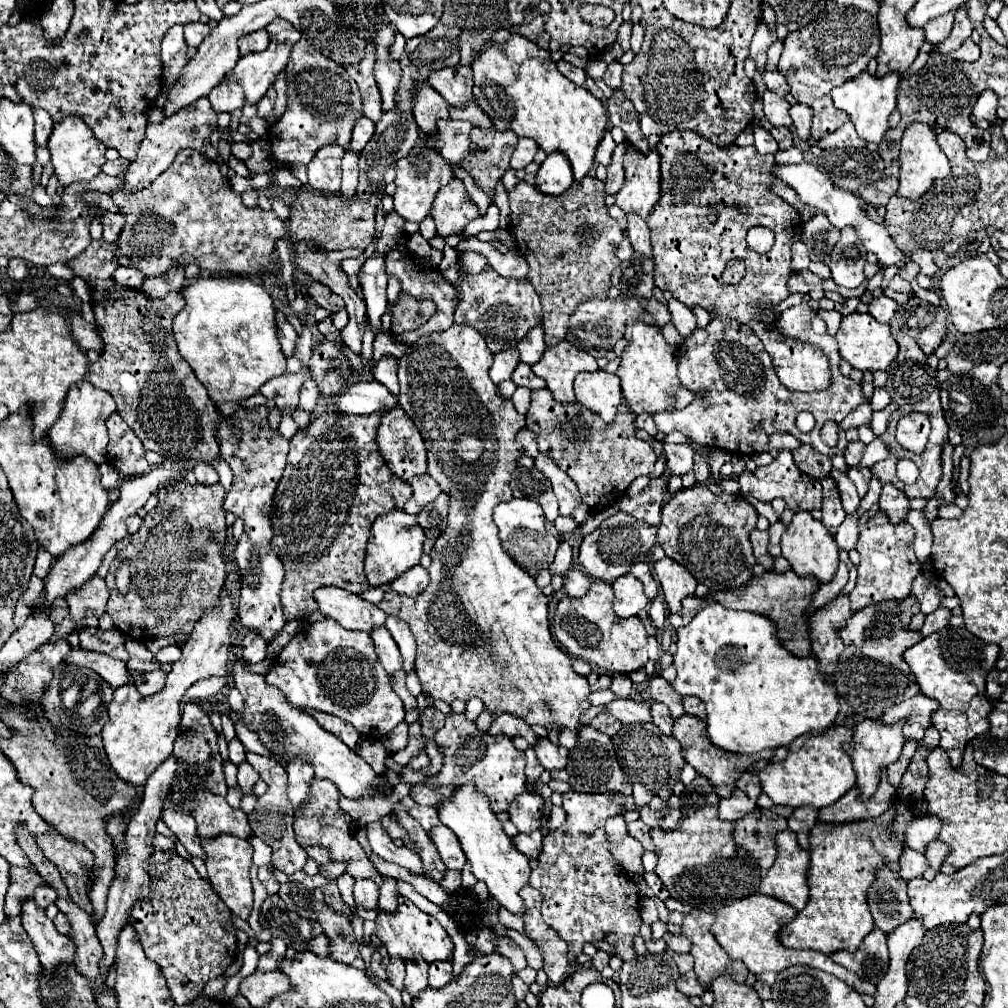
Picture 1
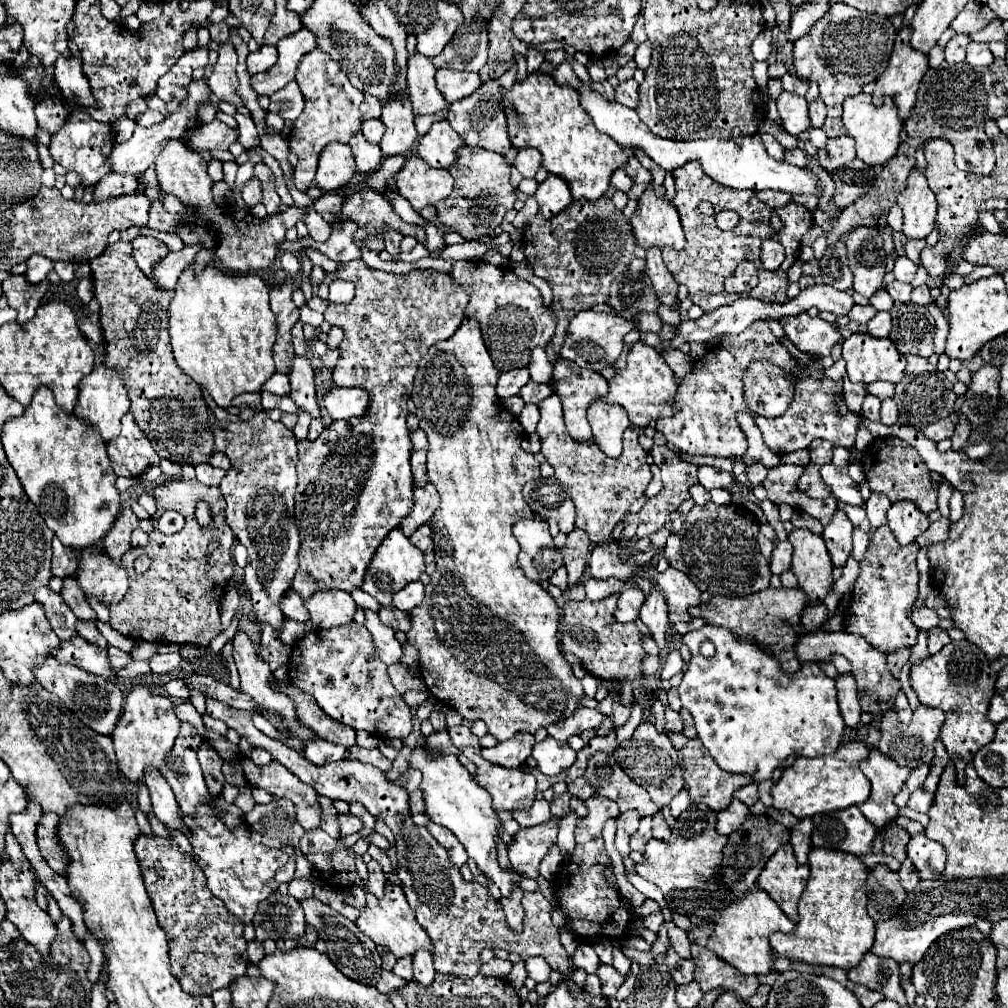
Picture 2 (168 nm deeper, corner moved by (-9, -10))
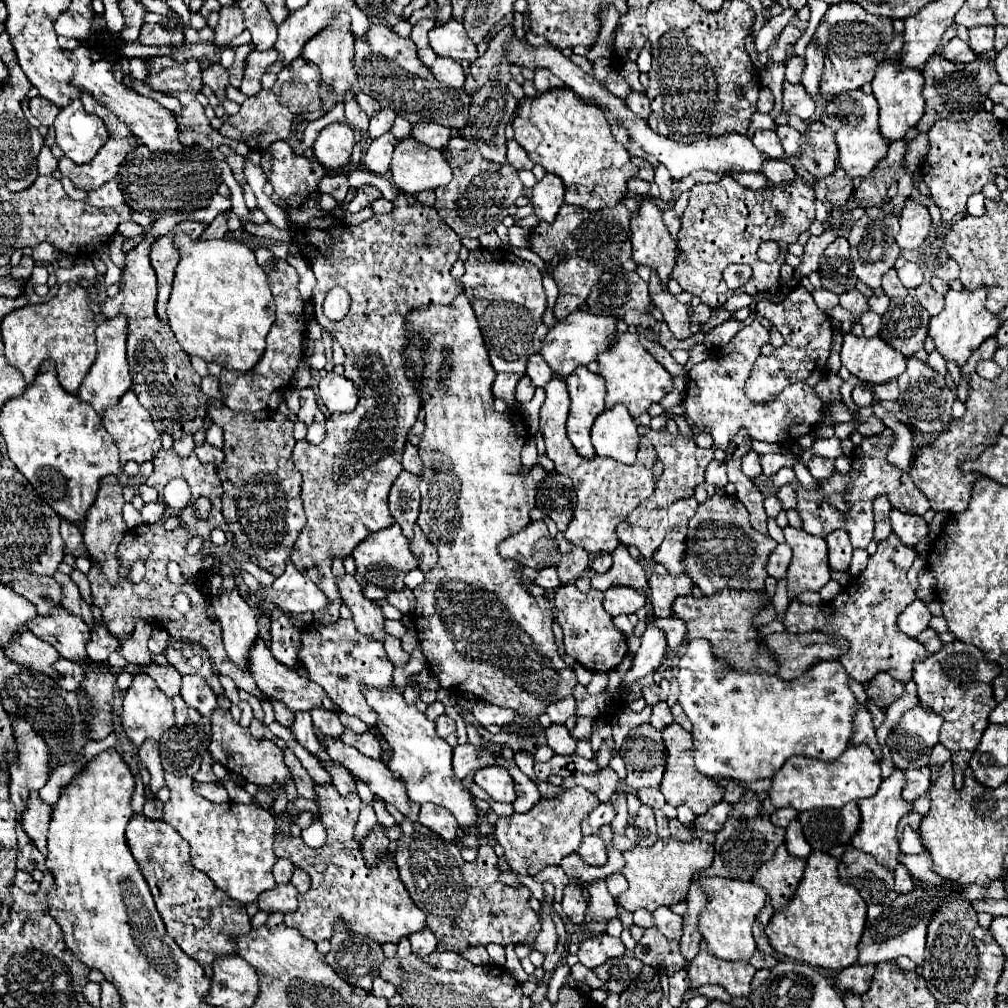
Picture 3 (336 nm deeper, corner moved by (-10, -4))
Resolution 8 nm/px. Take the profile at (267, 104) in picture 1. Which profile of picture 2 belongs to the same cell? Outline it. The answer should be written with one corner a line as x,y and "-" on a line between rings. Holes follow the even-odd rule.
296,81
288,83
288,87
276,91
270,97
270,113
280,115
282,119
292,119
294,121
302,113
302,107
304,107
304,97
300,95
300,89
298,89

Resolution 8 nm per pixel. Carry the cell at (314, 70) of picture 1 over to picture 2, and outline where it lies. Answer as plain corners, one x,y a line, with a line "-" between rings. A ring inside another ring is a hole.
314,49
308,55
304,55
296,73
296,81
300,85
306,105
302,115
294,121
288,145
290,145
290,151
298,155
294,183
300,191
308,191
308,187
312,185
316,169
318,169
318,159
324,147
332,141
348,143
360,131
360,125
362,125
360,105
364,101
364,93
352,87
348,77
340,71
338,63
334,63
332,59
318,63
318,53
322,51

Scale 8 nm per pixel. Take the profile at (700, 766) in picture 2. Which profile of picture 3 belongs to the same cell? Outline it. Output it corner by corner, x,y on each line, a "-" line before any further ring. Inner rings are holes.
671,723
669,727
663,729
663,743
667,749
665,773
661,779
661,793
665,795
665,801
673,807
687,805
695,815
705,815
713,805
721,801
721,789
717,789
715,779
697,773
697,769
693,767
693,739
683,727

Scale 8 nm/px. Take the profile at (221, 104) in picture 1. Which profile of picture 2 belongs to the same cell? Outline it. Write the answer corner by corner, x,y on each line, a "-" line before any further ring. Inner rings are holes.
224,43
218,49
218,59
214,71
208,77
212,93
234,107
244,107
244,99
238,95
238,75
236,75
236,51
232,43

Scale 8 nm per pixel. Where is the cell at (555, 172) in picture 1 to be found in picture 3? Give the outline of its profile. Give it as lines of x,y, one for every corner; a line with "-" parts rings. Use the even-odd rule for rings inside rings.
545,175
533,189
531,189
531,205
535,209
537,219
551,223
557,217
559,207
563,205
563,181
555,175

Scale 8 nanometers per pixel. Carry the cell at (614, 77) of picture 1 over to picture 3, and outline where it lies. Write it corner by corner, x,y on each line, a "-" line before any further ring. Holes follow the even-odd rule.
631,93
629,97
627,97
627,107
633,111
633,113
637,113
639,117
643,117
643,119
647,119
649,115
651,115
651,105
649,105
649,99
647,99
647,95
641,95
641,93

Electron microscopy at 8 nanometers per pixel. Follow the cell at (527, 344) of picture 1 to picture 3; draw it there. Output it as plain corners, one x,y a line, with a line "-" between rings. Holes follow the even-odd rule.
537,353
533,357
529,357
529,363
527,363
527,375
531,377
533,385
535,387
545,387
549,383
549,379
553,377
553,371
545,365
543,357

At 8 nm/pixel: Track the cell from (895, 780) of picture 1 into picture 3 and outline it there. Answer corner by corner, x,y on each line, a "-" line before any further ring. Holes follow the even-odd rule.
923,767
923,769
907,769
905,771
905,789
903,789
903,799
913,803
915,799
919,799
923,793
929,791
929,785
931,785
931,773
929,773
929,767

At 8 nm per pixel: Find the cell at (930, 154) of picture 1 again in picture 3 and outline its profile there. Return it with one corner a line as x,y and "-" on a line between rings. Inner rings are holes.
913,199
905,201
903,215
901,215
899,223
901,223
901,229
895,237
895,241
903,251
915,251
929,237
931,215
925,205
921,205

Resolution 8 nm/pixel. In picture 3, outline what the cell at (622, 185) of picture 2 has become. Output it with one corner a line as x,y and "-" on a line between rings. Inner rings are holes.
633,177
633,179
629,179
629,185
627,185
627,189
631,191
631,193
637,193
637,195
641,195
641,197
649,197
649,183
645,183
645,181
641,181
639,177

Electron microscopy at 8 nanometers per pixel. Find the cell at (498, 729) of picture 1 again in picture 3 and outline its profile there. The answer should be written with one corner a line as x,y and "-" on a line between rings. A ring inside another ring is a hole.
457,745
453,749
453,771
455,771
457,779
465,779
469,775
469,771
475,771
485,765
493,765
495,761
497,761
497,757
493,753
489,753
487,749
483,749
483,753
473,749
473,745

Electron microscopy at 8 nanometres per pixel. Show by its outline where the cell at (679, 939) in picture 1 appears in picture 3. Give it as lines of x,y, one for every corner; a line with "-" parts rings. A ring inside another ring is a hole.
659,907
653,913
653,921
657,931
661,931
669,939
679,939
683,933
683,919
681,915
675,915
669,907

